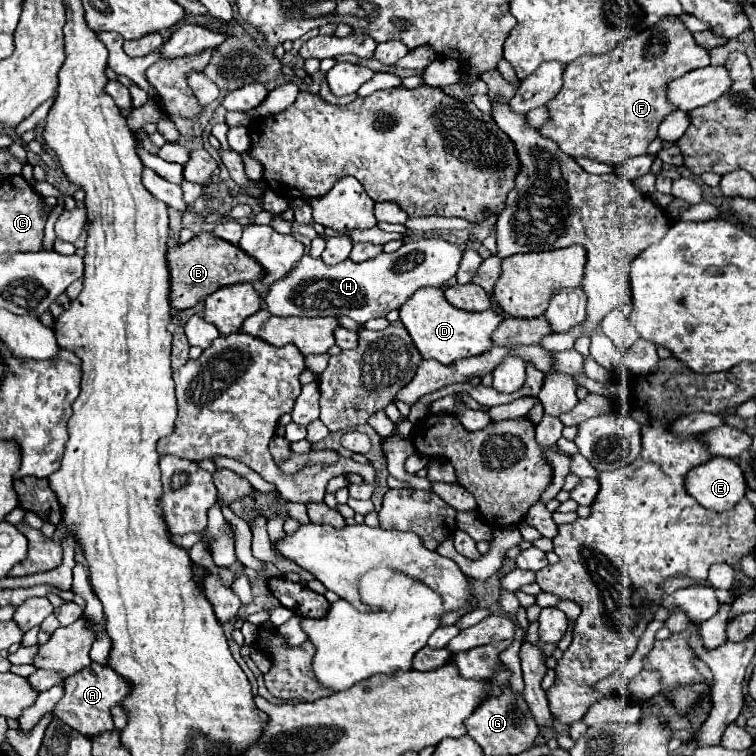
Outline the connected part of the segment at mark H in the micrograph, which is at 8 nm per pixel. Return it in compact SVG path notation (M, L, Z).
M436 238L406 242L392 254L382 252L380 256L360 264L346 258L334 266L326 266L320 258L304 254L286 278L270 286L264 302L266 308L278 316L348 316L354 322L364 324L400 308L418 288L442 288L456 274L460 256L462 250L458 246Z

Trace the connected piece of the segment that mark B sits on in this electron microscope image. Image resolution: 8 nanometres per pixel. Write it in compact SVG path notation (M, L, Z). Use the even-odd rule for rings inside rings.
M198 234L188 244L180 244L168 250L168 266L170 266L170 306L174 312L192 308L196 302L204 300L208 294L216 292L226 284L238 282L256 282L266 276L262 266L250 258L250 254L238 250L238 246L214 238L212 234Z

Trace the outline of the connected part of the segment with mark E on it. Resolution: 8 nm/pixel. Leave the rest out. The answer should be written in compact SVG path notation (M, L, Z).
M714 456L686 474L686 490L706 510L724 512L746 496L746 482L736 460Z

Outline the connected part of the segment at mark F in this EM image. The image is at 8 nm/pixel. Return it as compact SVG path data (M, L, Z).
M664 20L664 22L652 26L650 30L644 30L644 32L640 32L640 34L636 34L636 36L630 36L630 38L624 38L624 40L622 40L612 52L608 52L608 54L602 54L602 56L582 56L582 58L574 60L572 64L568 64L566 70L564 70L564 86L562 86L562 90L554 96L554 100L550 100L550 102L546 104L550 118L548 118L548 122L546 122L542 128L538 128L538 132L540 132L544 138L554 140L554 142L560 146L560 150L562 150L564 154L572 156L572 158L590 158L590 160L596 160L596 162L602 162L602 164L608 164L608 166L620 166L620 164L624 164L624 162L626 162L628 158L632 158L632 156L644 156L646 150L648 150L648 144L650 144L650 142L656 138L656 134L658 134L660 122L662 122L668 114L674 112L674 106L666 100L666 92L664 92L664 90L666 90L666 82L670 82L672 78L678 78L678 76L682 76L682 74L686 74L686 72L690 72L690 70L694 70L694 68L708 66L708 64L710 64L708 50L700 48L700 46L694 42L692 32L690 32L686 26L684 26L682 22L678 22L678 20Z

